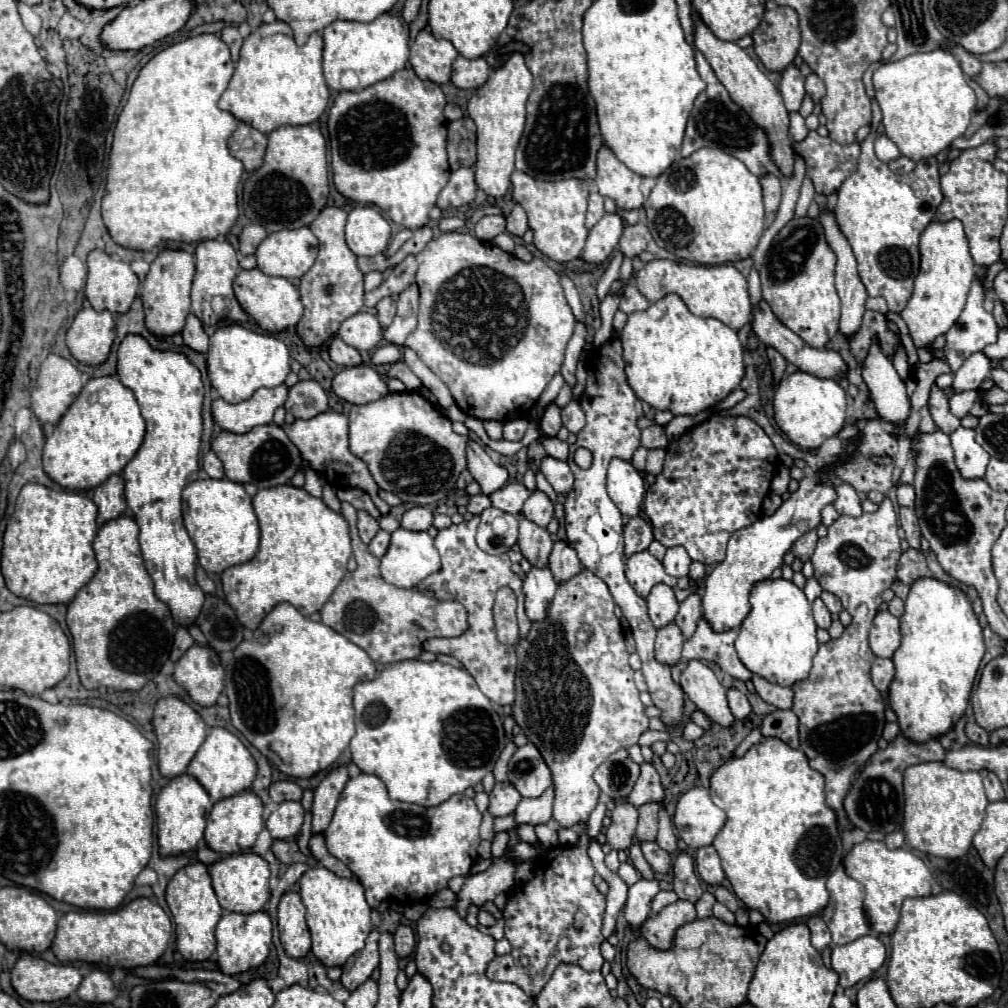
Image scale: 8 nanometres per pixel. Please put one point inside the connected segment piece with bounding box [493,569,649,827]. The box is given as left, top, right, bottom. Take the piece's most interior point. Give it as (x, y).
(576, 723)

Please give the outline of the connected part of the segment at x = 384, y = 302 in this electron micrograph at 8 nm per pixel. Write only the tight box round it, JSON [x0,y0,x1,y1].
[377,297,397,329]

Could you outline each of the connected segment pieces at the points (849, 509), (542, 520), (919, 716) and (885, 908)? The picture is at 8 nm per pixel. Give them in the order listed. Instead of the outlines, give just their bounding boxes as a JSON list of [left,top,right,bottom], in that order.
[[833,483,863,517],[523,491,553,527],[889,577,985,743],[843,841,931,933]]

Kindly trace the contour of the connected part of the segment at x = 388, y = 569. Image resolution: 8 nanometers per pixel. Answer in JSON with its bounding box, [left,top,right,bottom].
[381,527,441,589]

